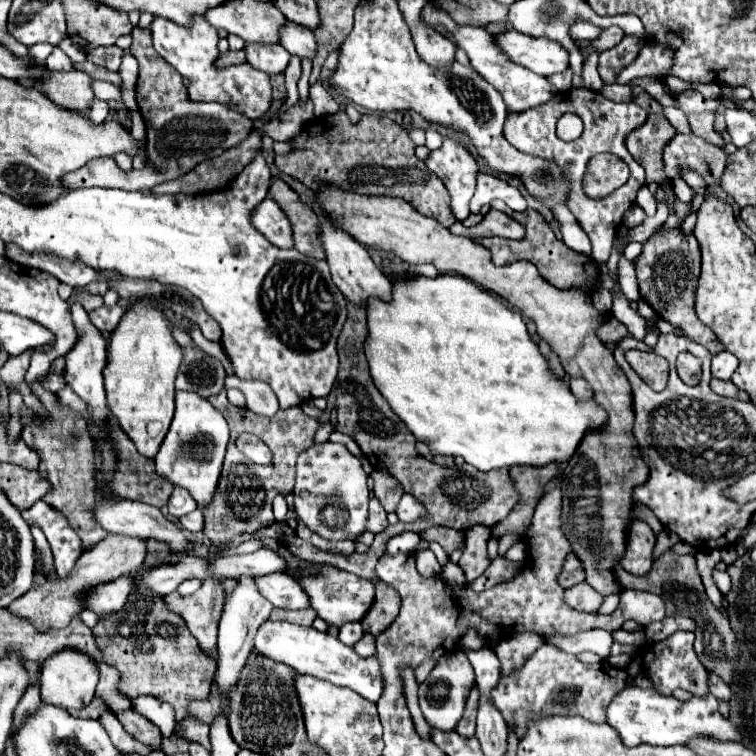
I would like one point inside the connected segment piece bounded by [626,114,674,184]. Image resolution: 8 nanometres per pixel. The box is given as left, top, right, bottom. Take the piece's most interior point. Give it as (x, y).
(646, 144)

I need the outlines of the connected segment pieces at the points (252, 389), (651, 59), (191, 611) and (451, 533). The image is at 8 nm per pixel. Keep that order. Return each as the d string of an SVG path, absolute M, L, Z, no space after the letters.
M228 376L226 388L238 388L240 392L244 392L248 408L256 414L272 416L274 412L278 412L278 398L274 396L274 392L270 392L270 386L266 382L242 380L238 376Z
M648 42L642 48L642 52L638 54L638 58L626 70L622 70L618 82L630 84L638 76L666 78L670 74L670 68L672 68L672 56L674 56L672 48L666 48L664 44Z
M208 576L202 582L202 588L192 596L180 596L178 592L168 594L164 600L186 620L188 630L198 640L202 652L208 652L214 658L214 644L216 644L216 622L220 620L220 610L224 604L226 592L222 592L220 578Z
M432 526L432 528L420 530L418 534L428 542L438 542L448 556L450 556L450 552L454 552L464 542L464 532L444 528L444 526Z

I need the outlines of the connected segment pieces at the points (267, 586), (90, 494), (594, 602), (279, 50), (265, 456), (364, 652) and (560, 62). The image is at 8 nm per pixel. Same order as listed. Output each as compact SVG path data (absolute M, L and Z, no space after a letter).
M268 574L256 576L256 586L264 598L268 598L276 608L302 610L308 608L308 596L300 582L290 574Z
M44 378L32 384L32 392L44 402L48 412L52 412L50 420L40 420L38 424L30 424L24 428L22 438L24 442L38 452L40 456L40 476L50 480L52 490L44 496L44 502L50 504L54 510L62 512L66 520L70 520L70 526L78 532L82 540L82 548L90 550L94 544L104 540L108 532L94 520L94 504L96 504L96 492L94 492L94 474L96 474L96 462L94 462L94 444L90 442L86 434L86 420L78 412L70 412L68 408L62 408L56 394L46 392L42 386Z
M586 582L566 590L566 604L578 612L596 612L602 604L604 596L598 594L592 586L588 586Z
M246 44L244 48L248 64L260 72L266 72L268 76L284 74L290 54L280 44Z
M240 434L236 440L236 446L244 456L248 456L256 464L262 464L262 466L272 464L272 452L260 438L252 434Z
M364 634L362 640L358 644L354 644L354 650L360 656L372 656L374 654L374 636L372 634Z
M508 30L504 34L498 34L496 38L510 60L540 76L552 76L568 68L568 50L554 40L532 38L516 30Z

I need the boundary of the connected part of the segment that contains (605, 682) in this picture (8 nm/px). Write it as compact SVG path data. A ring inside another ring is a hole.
M542 644L522 668L514 670L510 676L502 676L498 688L494 688L492 700L502 712L508 728L516 732L518 740L526 734L530 720L540 720L542 716L582 716L590 722L604 724L606 704L620 692L620 674L626 678L628 670L614 668L606 662L588 668L578 662L576 656L560 652L550 644Z

